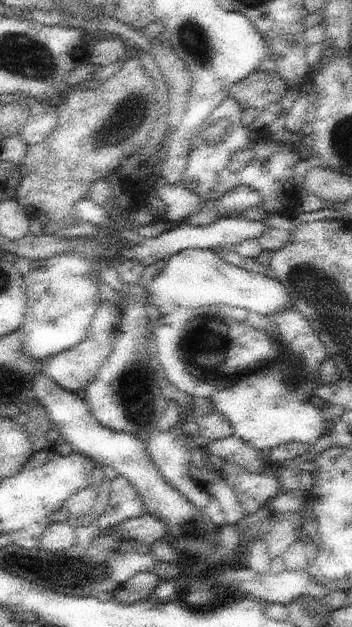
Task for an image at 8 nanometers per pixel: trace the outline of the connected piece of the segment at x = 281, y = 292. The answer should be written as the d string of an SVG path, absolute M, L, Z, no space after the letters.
M189 248L175 254L166 263L164 270L151 282L146 289L147 301L157 307L161 314L171 312L173 307L183 307L188 309L197 309L203 306L229 305L231 307L240 307L245 313L253 311L267 317L273 317L276 313L287 311L294 306L293 298L285 286L277 279L257 273L247 271L245 268L232 266L227 263L214 249Z

